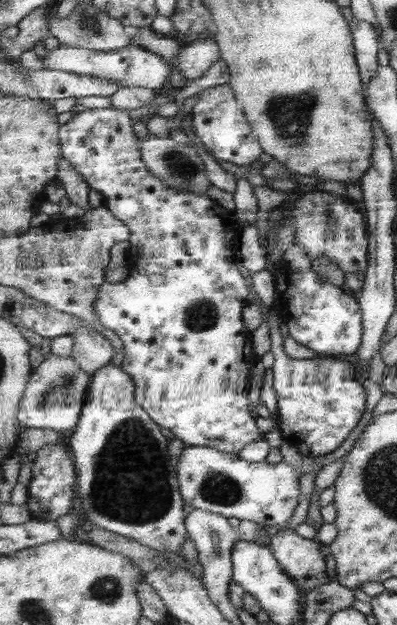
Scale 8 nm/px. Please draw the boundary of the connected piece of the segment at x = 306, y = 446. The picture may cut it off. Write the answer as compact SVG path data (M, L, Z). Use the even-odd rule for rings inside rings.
M277 307L269 308L269 325L272 336L272 350L276 356L274 367L273 387L277 397L277 425L284 438L284 441L297 447L303 455L320 457L334 453L349 438L349 435L356 429L366 409L366 399L368 399L368 383L362 383L359 378L359 368L342 360L334 360L332 357L323 359L292 359L286 355L284 345L282 345L280 335L280 325L285 323Z

